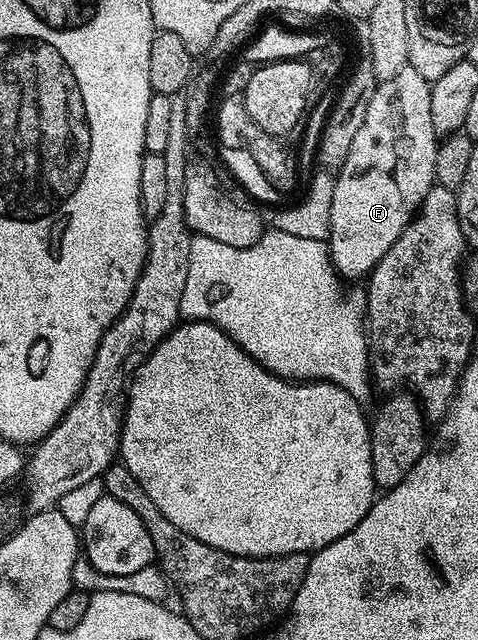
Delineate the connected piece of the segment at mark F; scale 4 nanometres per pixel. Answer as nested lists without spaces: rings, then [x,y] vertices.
[[[410,65],[398,72],[398,76],[390,76],[390,80],[377,85],[370,108],[366,108],[366,120],[354,135],[350,156],[346,156],[346,164],[342,164],[335,175],[334,200],[330,204],[330,232],[326,241],[332,266],[341,279],[367,279],[378,260],[390,252],[390,244],[394,244],[394,240],[398,240],[398,236],[402,236],[402,232],[411,224],[426,192],[430,192],[436,181],[434,160],[438,136],[434,132],[434,124],[430,124],[431,91],[428,81],[418,76]]]

